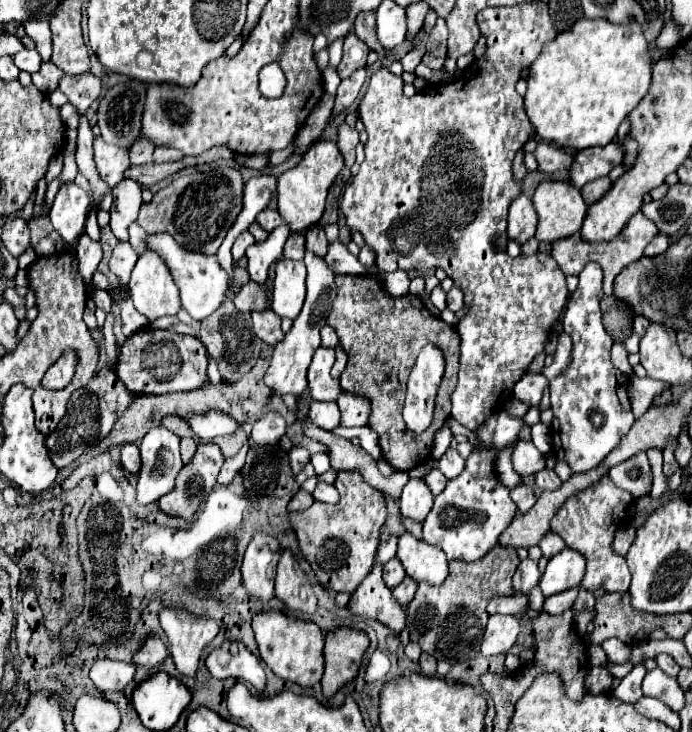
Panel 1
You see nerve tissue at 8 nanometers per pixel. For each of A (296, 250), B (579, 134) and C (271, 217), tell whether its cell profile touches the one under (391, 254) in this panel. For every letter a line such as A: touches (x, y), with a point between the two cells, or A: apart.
A: apart
B: touches (527, 116)
C: apart

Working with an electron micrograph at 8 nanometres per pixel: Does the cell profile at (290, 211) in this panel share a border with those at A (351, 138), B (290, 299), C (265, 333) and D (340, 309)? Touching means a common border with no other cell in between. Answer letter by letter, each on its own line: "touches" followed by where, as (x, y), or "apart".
A: touches (340, 152)
B: apart
C: apart
D: apart

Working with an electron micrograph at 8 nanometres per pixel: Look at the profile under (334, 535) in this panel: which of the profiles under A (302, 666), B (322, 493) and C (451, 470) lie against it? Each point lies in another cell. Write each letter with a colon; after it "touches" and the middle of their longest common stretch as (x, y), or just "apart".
A: apart
B: touches (335, 502)
C: apart

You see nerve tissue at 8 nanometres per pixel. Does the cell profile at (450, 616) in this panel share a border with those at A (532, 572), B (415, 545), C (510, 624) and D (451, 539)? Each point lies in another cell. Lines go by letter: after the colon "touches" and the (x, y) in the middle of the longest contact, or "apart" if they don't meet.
A: touches (513, 574)
B: touches (444, 579)
C: touches (483, 634)
D: touches (473, 560)

